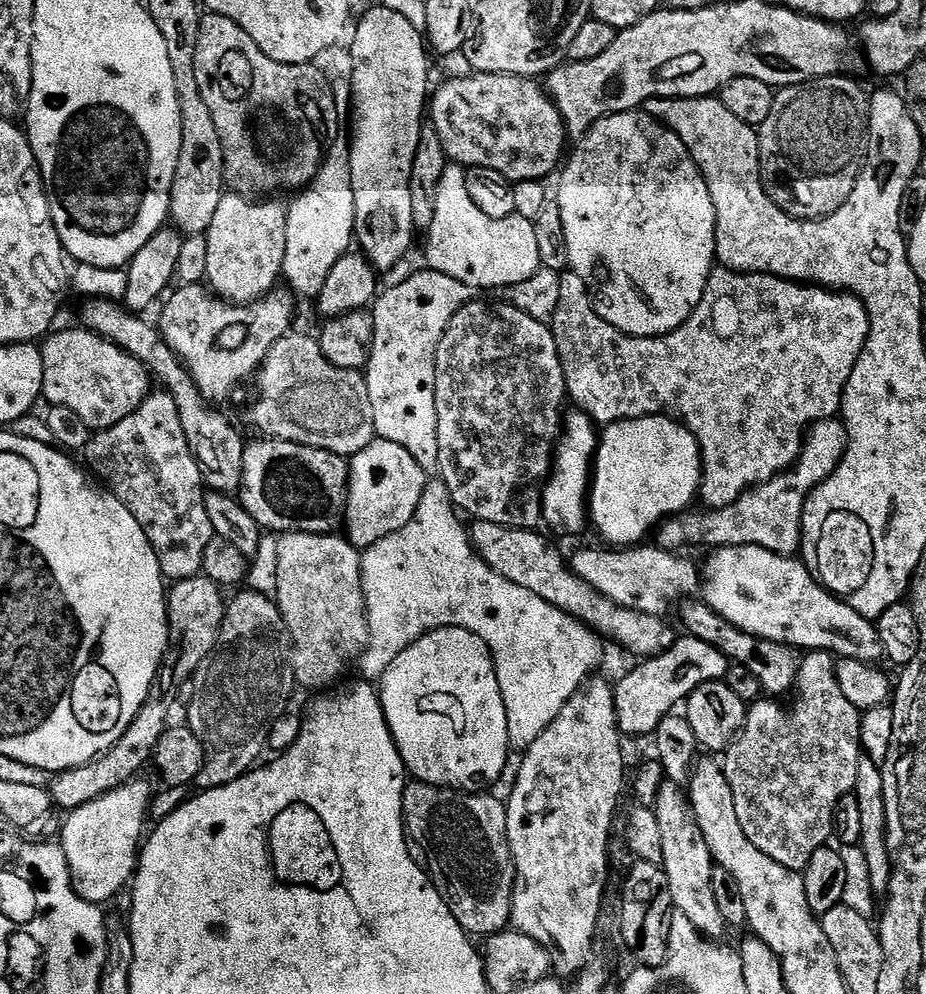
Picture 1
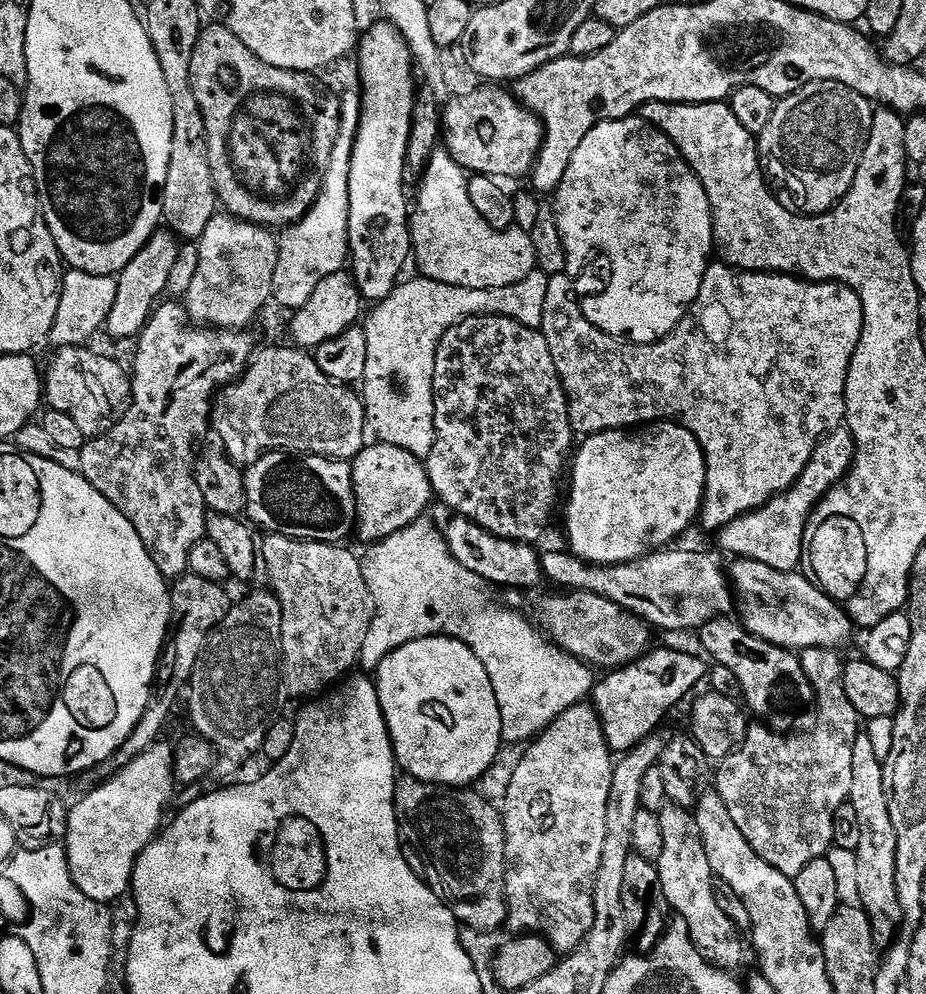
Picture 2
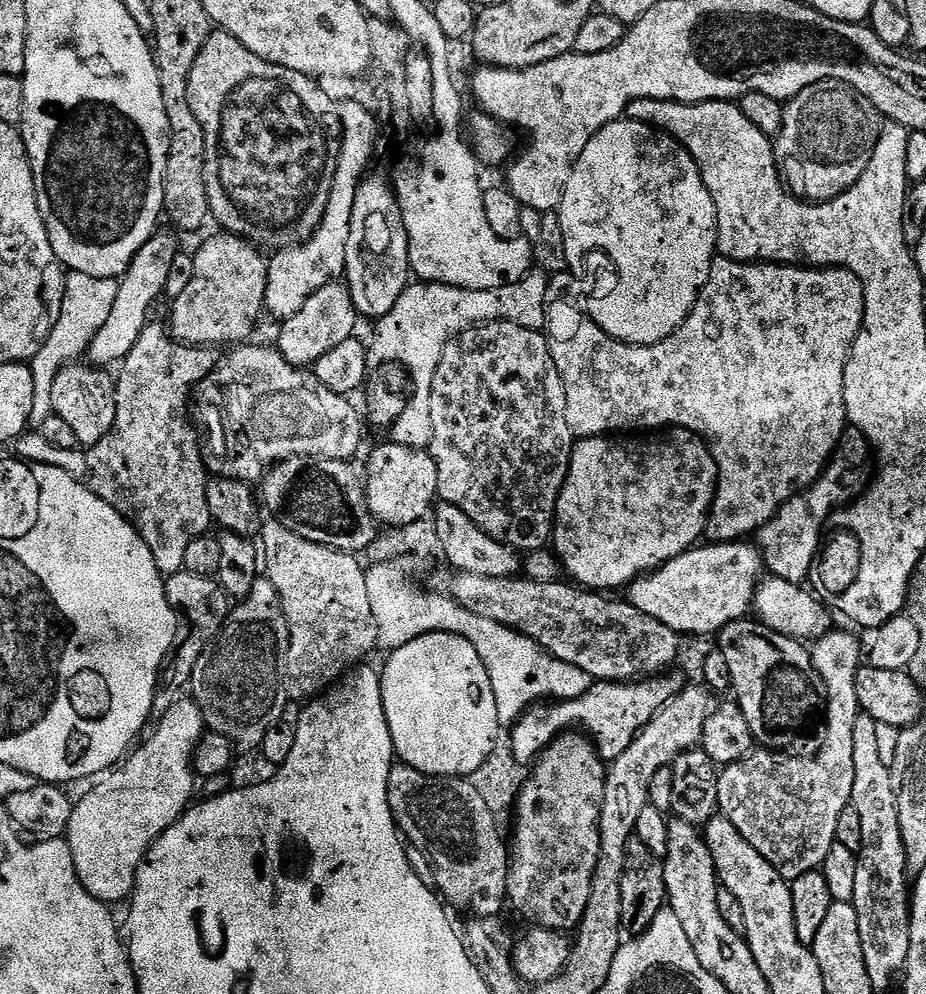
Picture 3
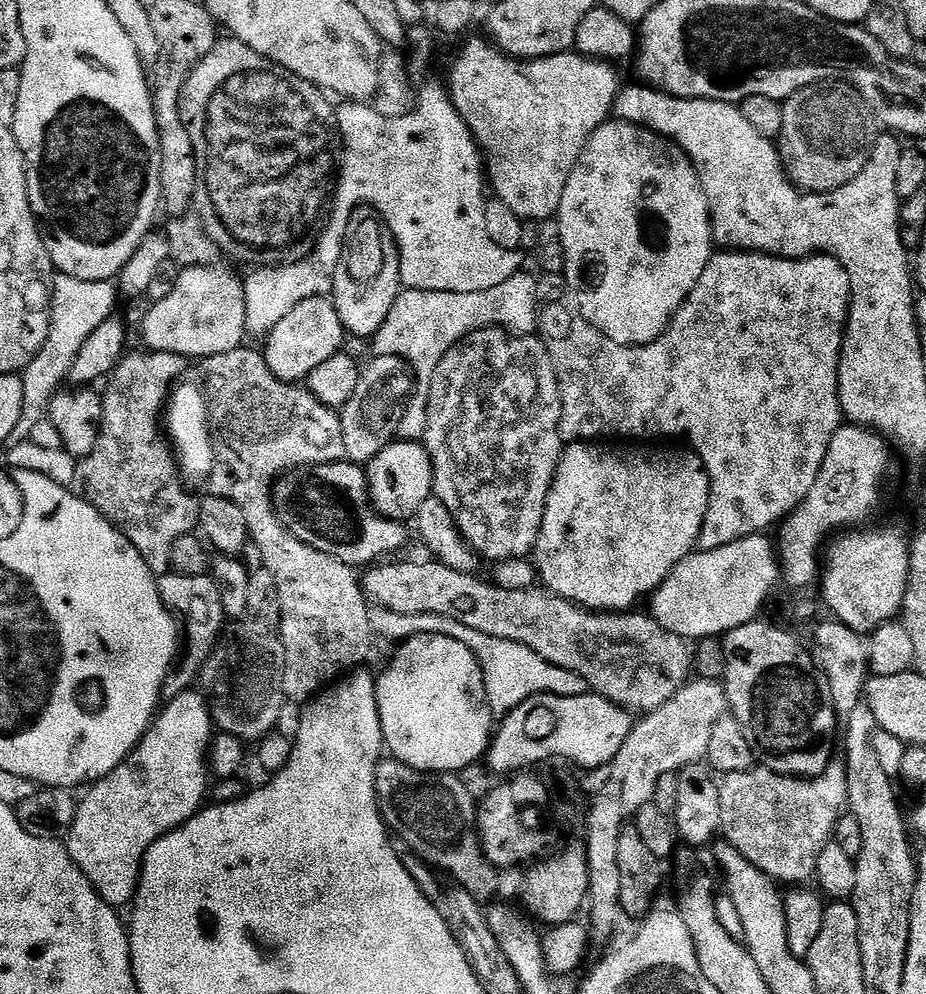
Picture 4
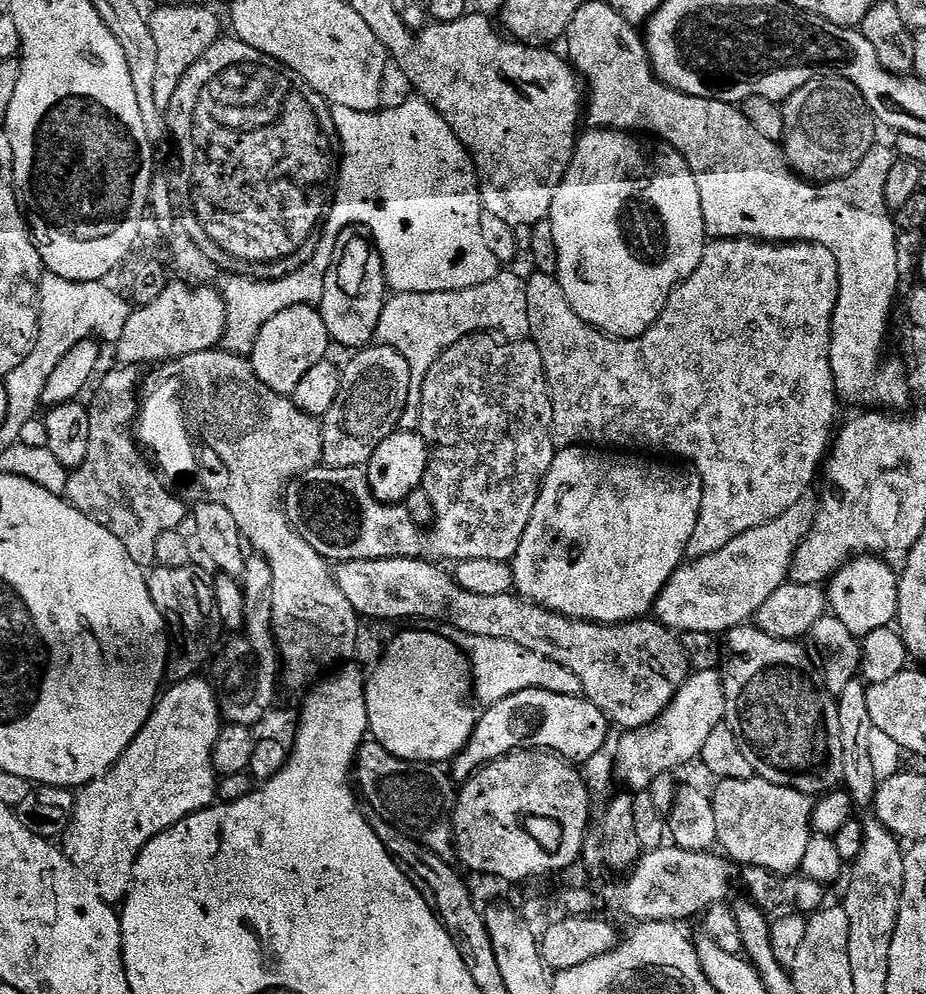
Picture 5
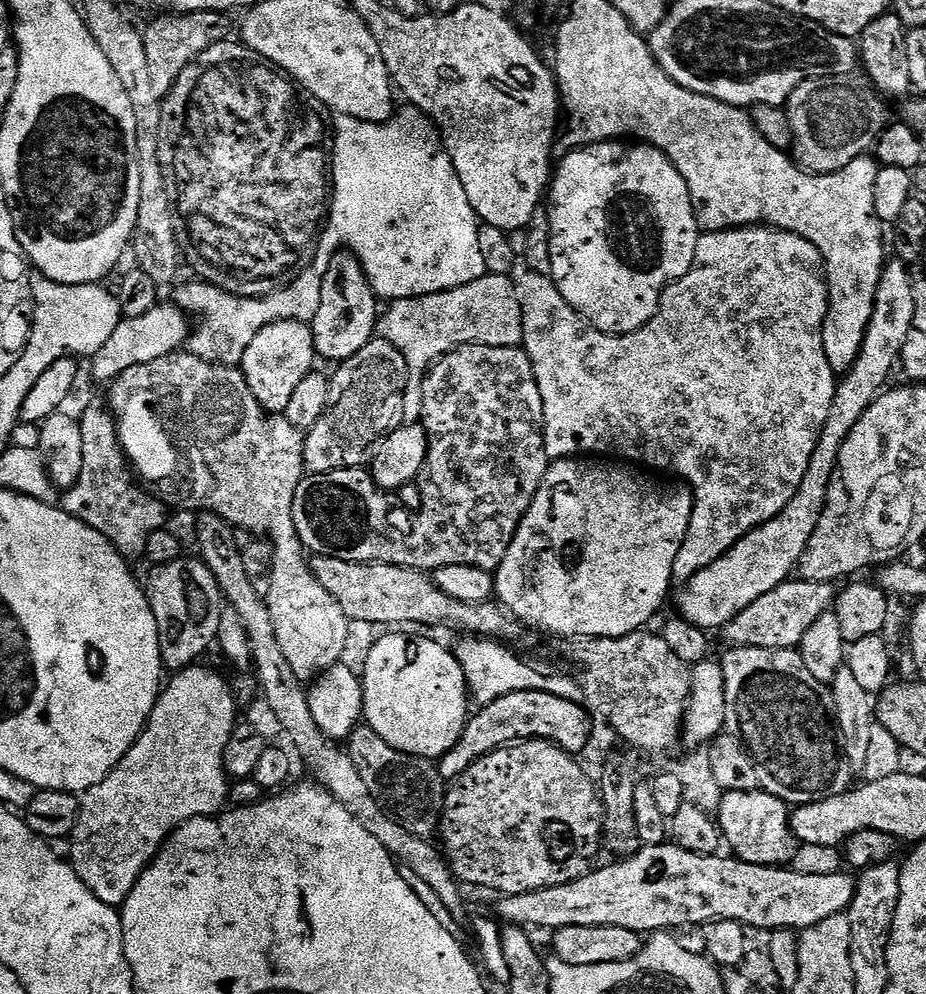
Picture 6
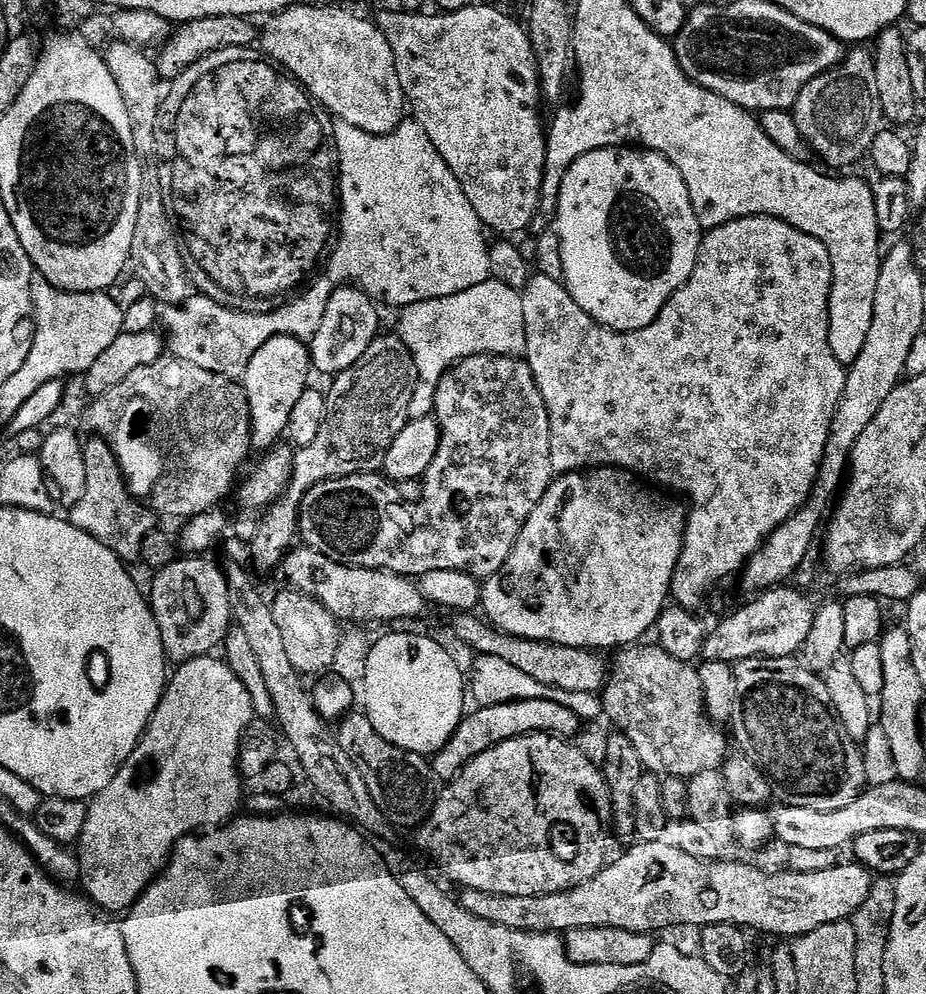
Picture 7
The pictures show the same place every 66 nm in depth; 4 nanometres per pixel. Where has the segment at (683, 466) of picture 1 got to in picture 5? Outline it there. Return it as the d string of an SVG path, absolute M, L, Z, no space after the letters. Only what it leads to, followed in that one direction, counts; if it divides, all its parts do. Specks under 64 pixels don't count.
M564 446L559 449L540 488L534 514L526 528L526 547L514 557L514 588L519 595L533 604L549 608L570 620L589 620L591 624L626 624L631 620L647 617L656 607L664 587L688 556L688 543L695 528L704 501L704 484L695 470L671 468L659 464L659 459L645 458L640 454L625 454L620 450L597 450L592 446Z

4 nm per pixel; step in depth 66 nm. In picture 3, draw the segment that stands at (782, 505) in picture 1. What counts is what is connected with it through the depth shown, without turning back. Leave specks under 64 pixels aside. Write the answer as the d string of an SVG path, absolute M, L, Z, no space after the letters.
M855 430L845 431L828 467L820 473L812 487L793 500L787 500L776 512L774 519L763 524L759 532L755 533L755 543L759 547L760 555L764 557L767 571L772 576L791 584L803 585L804 579L813 575L818 563L818 553L822 548L820 532L822 536L828 517L857 495L858 488L855 488L855 484L860 480L860 471L864 468L864 459L867 456L869 459L870 445L862 433Z

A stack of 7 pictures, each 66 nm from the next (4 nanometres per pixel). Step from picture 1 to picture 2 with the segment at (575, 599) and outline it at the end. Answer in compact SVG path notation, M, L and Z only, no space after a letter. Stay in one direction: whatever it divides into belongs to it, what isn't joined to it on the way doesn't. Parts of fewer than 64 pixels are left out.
M453 515L451 519L446 527L446 539L456 560L462 562L466 570L474 570L474 574L489 584L501 584L504 588L536 588L542 583L541 553L533 545L498 538L464 516Z

